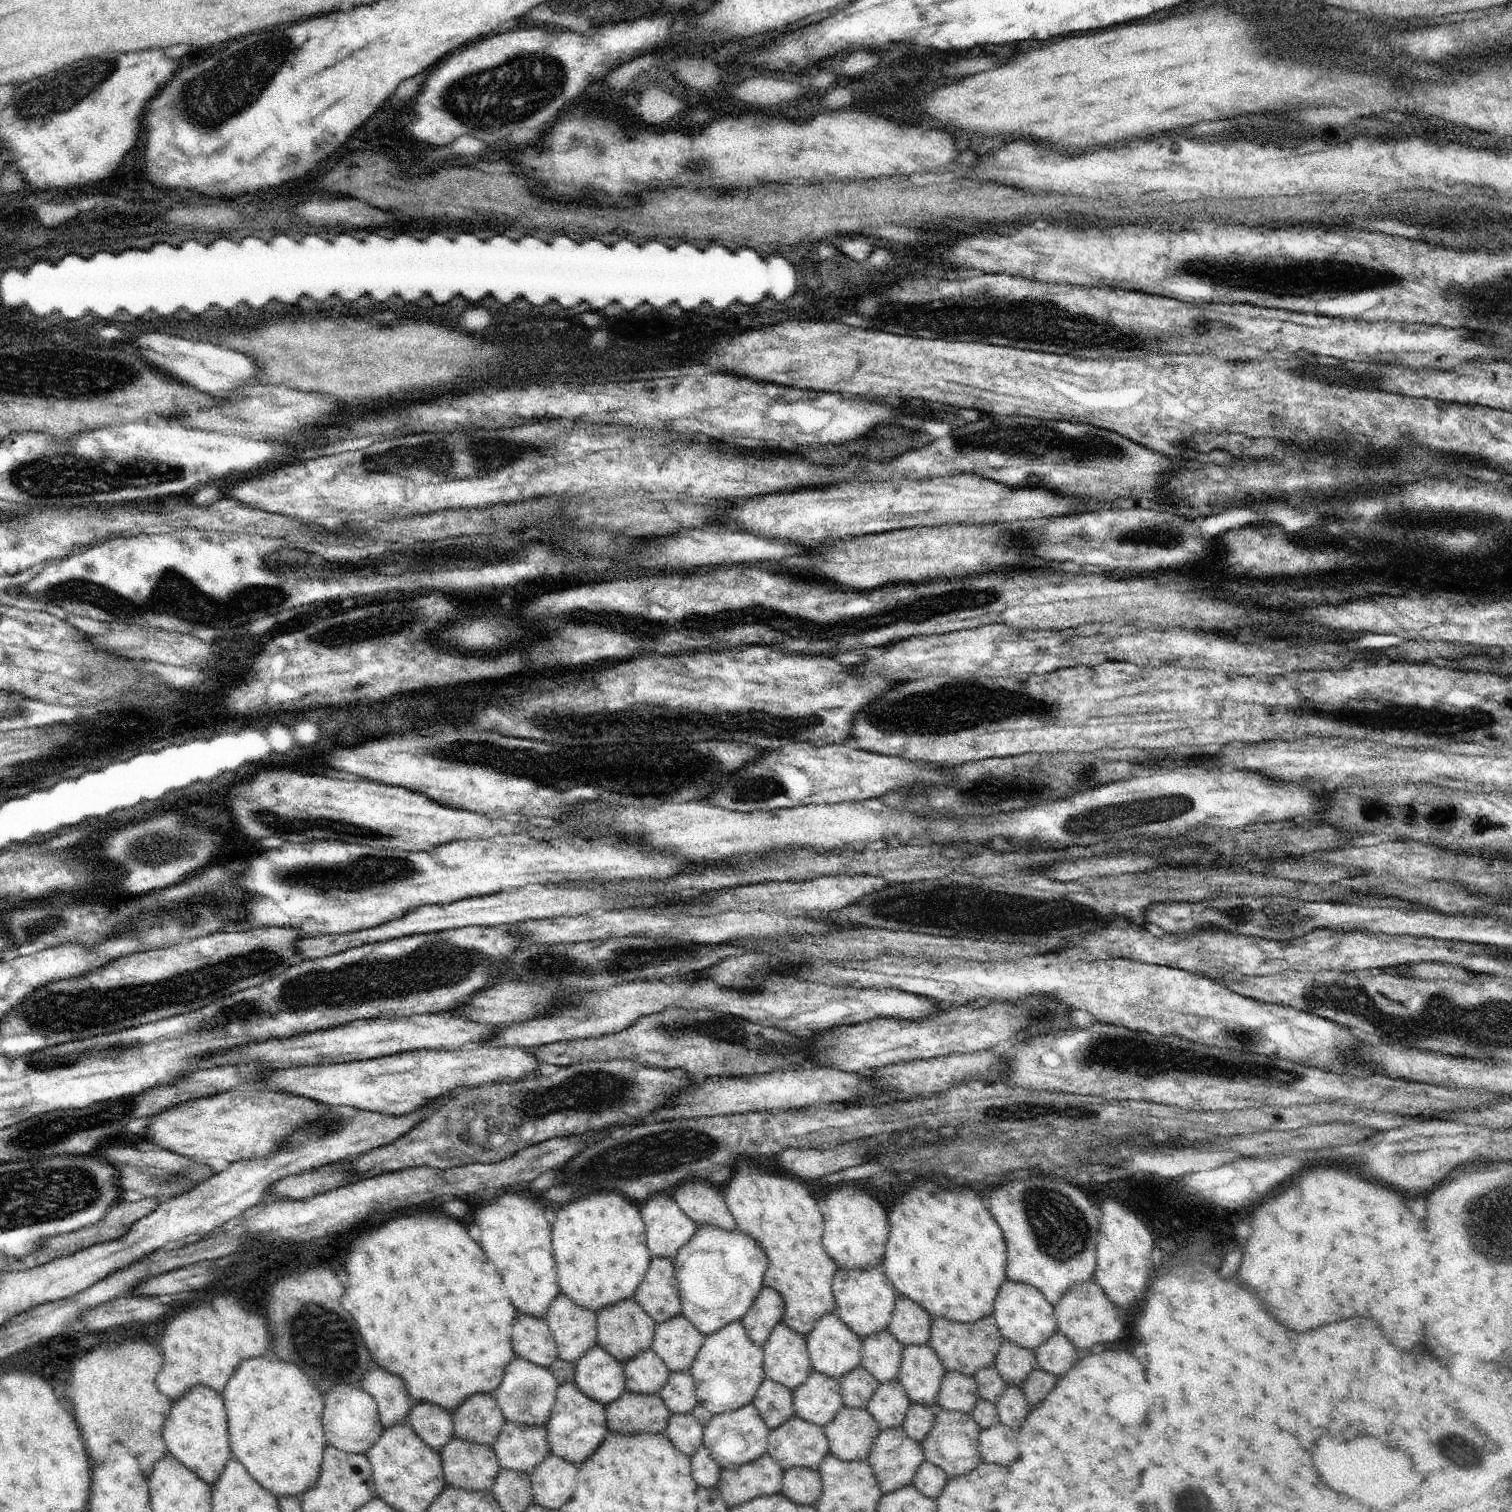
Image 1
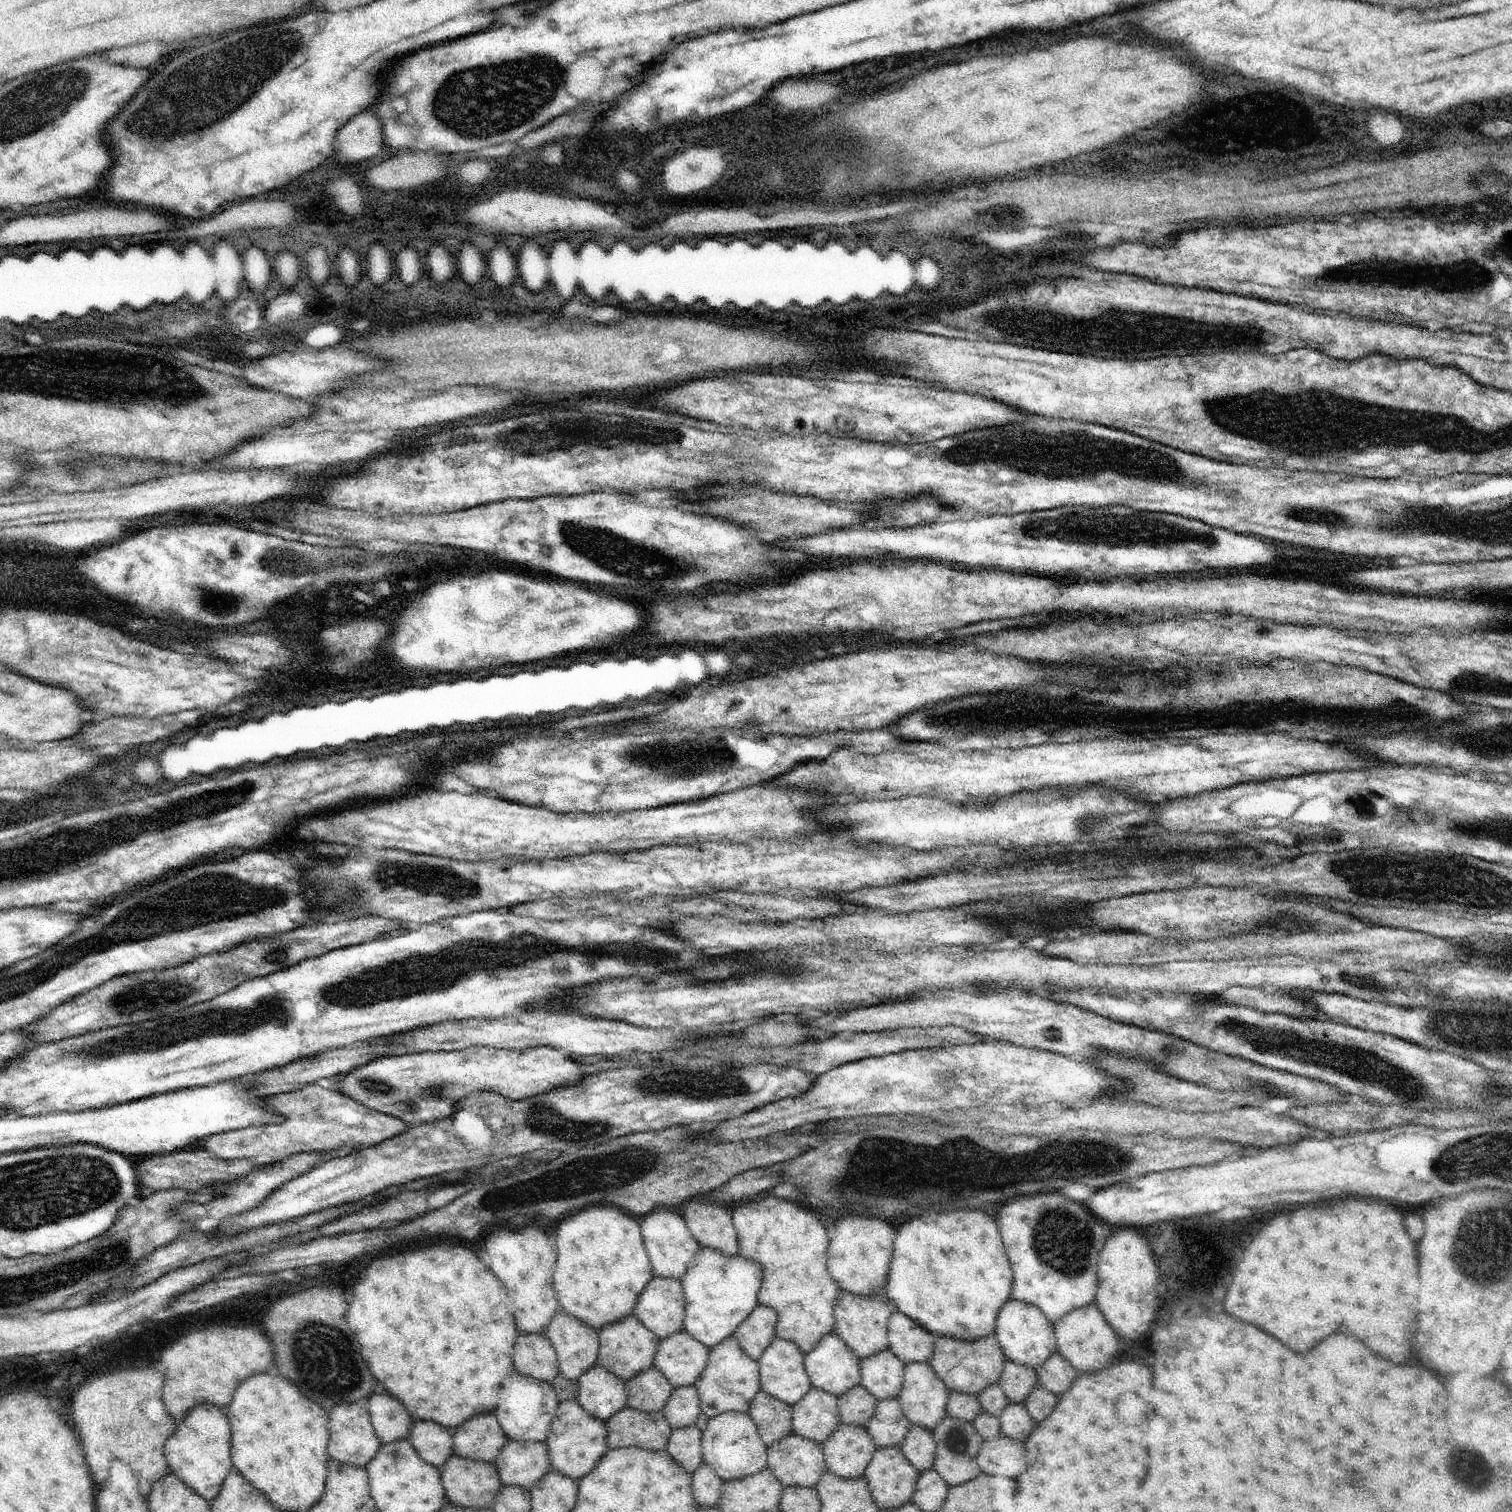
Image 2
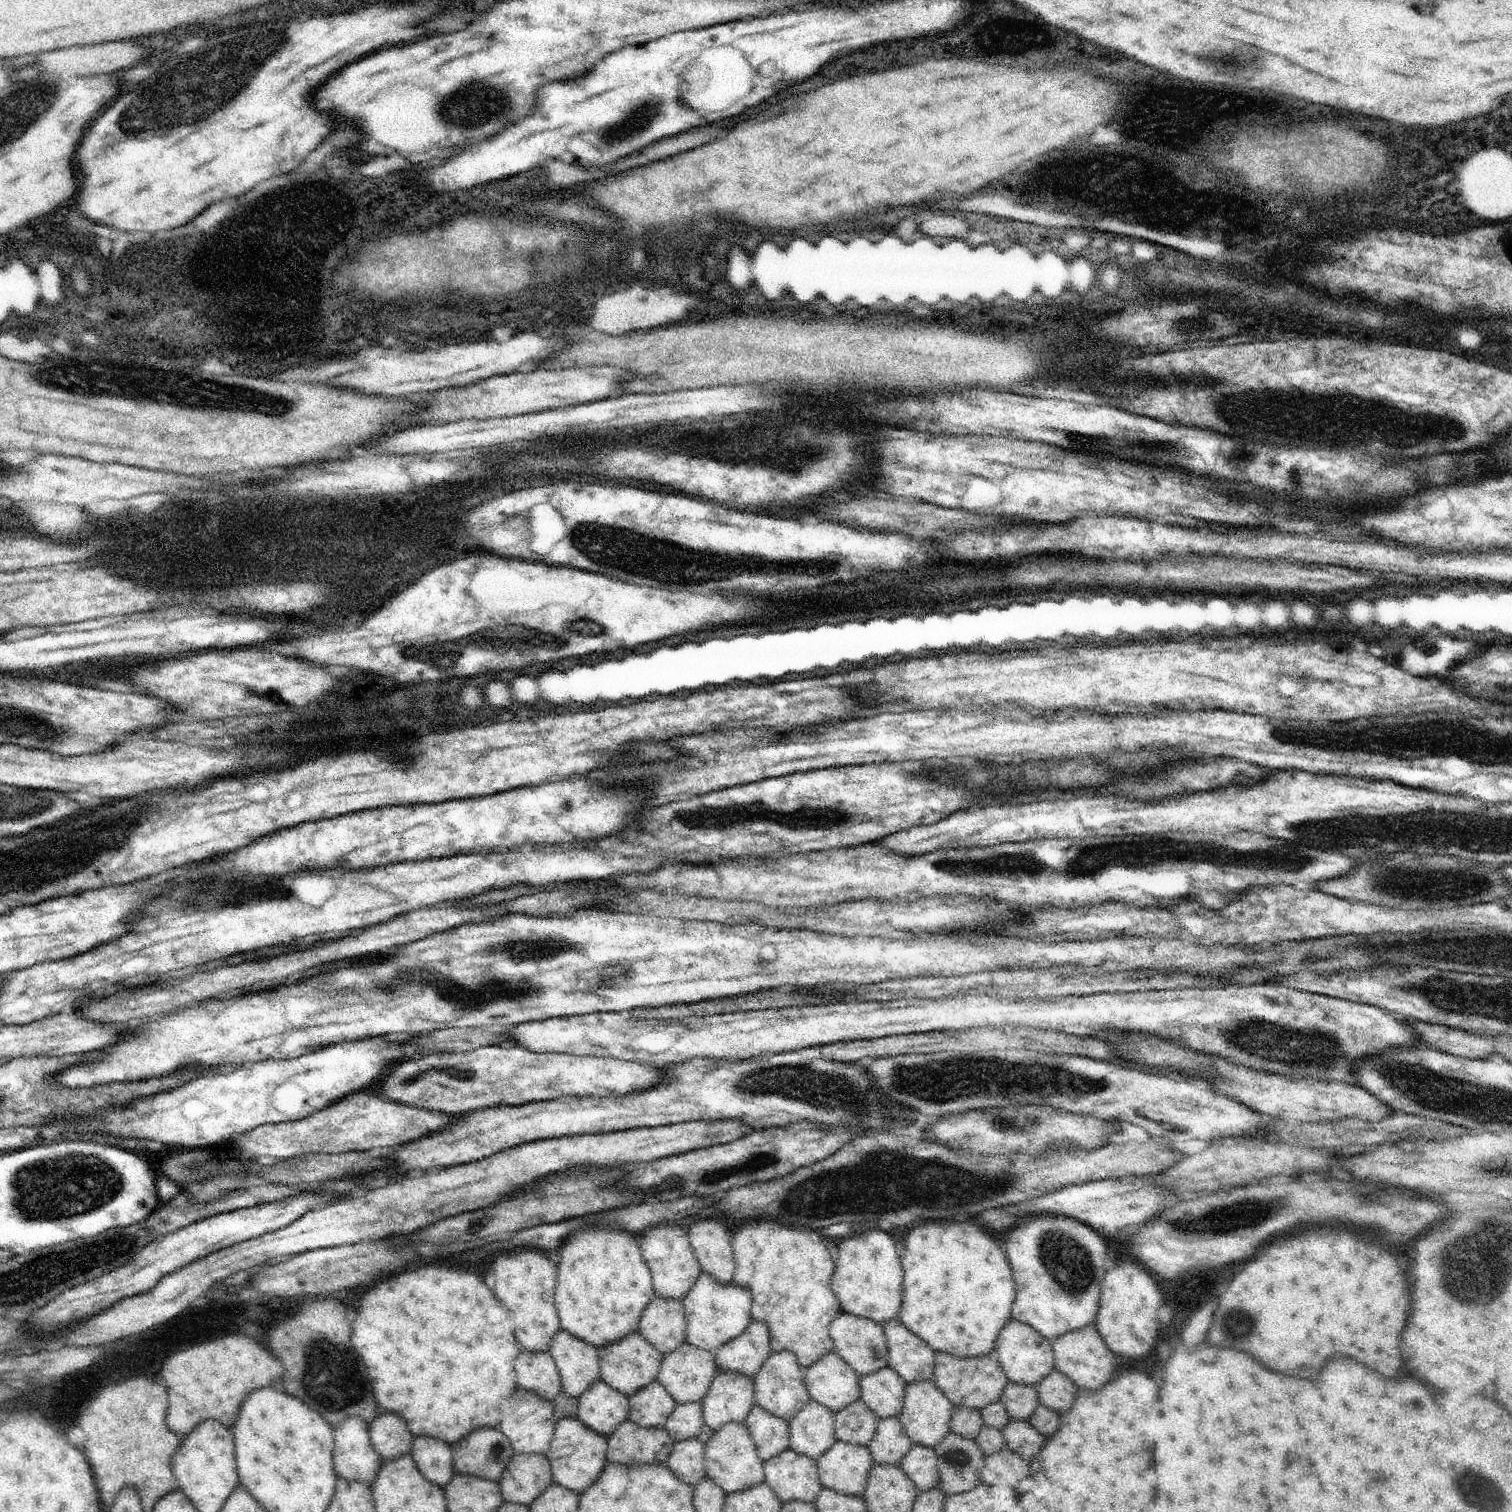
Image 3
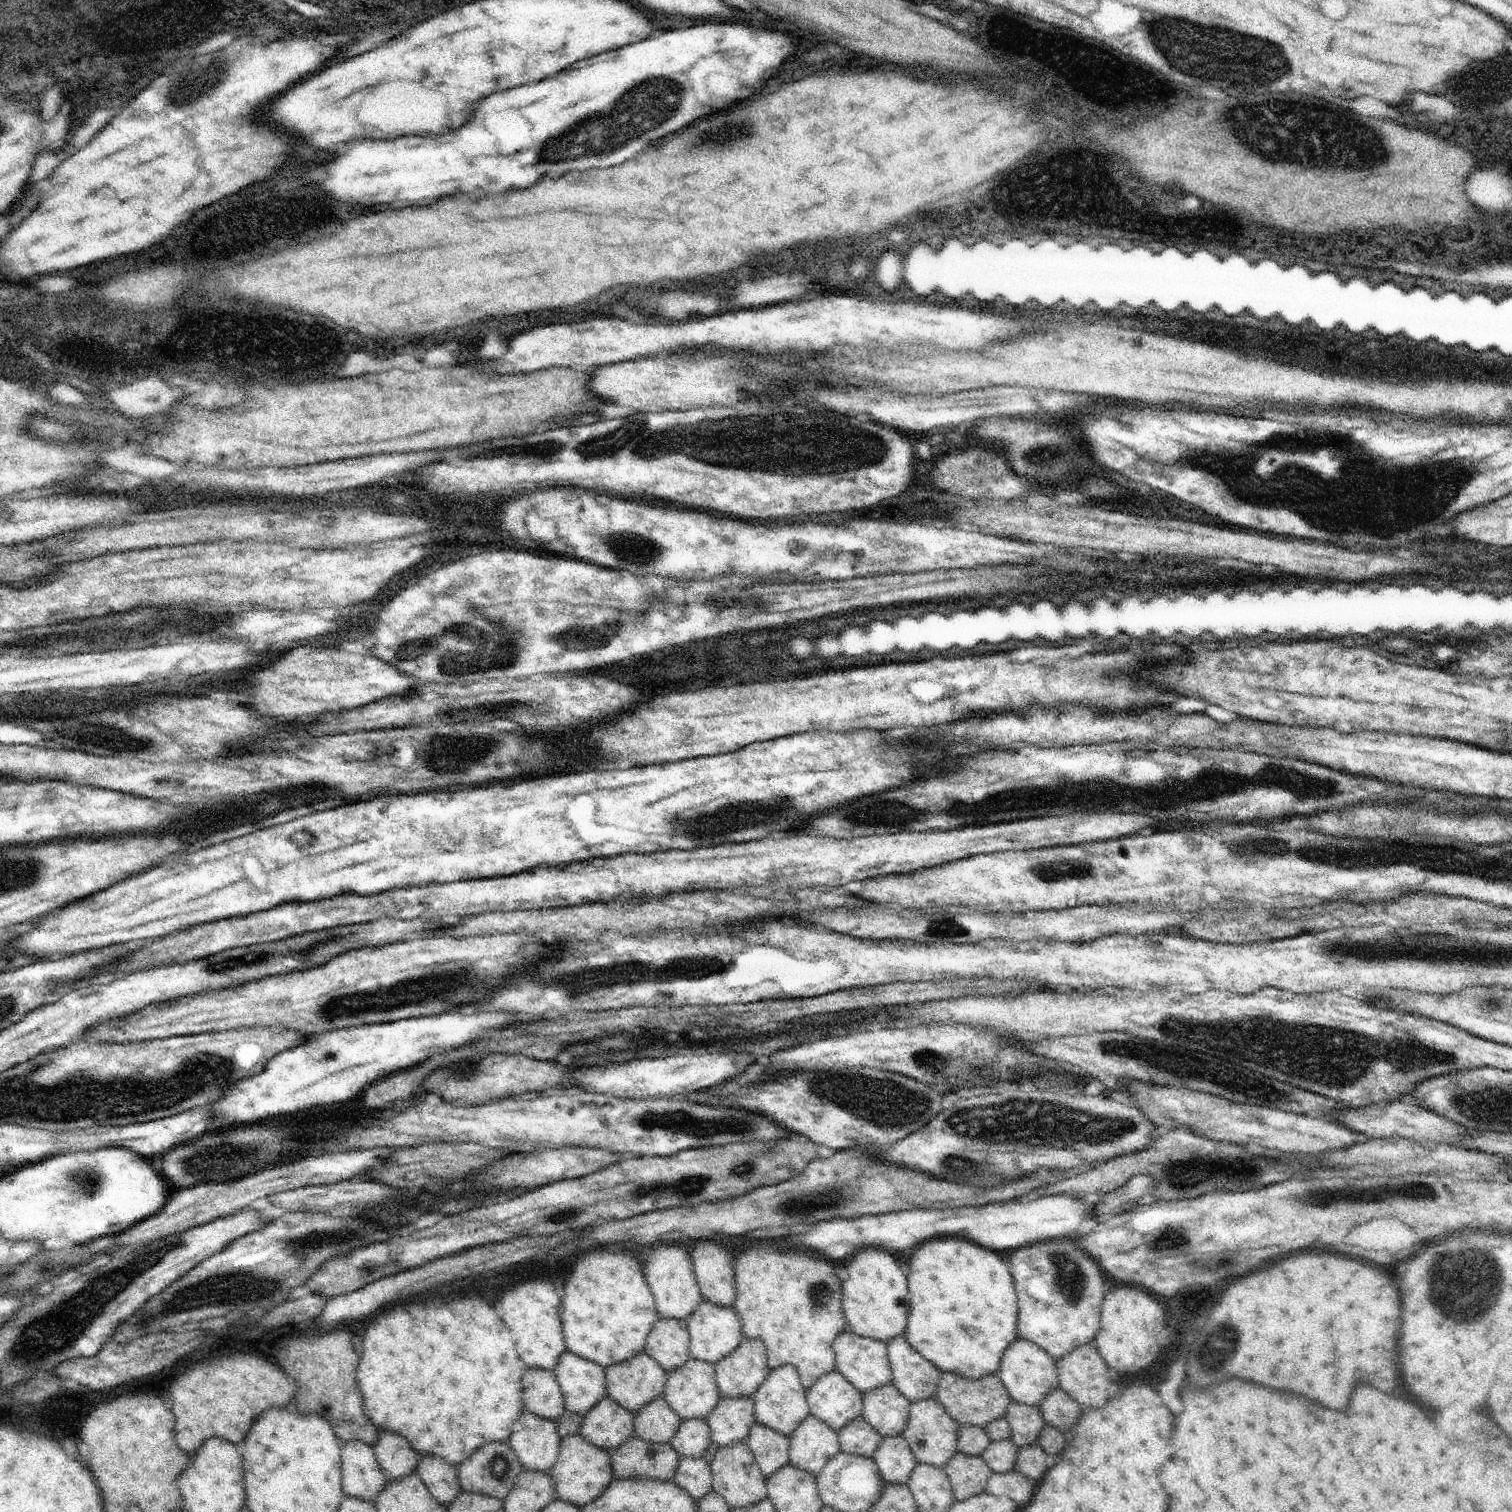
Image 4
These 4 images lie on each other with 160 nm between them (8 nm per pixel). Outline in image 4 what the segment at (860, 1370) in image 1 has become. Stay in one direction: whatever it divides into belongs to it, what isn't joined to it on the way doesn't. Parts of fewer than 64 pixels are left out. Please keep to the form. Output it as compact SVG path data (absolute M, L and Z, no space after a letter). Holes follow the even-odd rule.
M863 1417L852 1420L848 1426L842 1426L836 1432L840 1450L858 1457L873 1458L876 1448L883 1440Z

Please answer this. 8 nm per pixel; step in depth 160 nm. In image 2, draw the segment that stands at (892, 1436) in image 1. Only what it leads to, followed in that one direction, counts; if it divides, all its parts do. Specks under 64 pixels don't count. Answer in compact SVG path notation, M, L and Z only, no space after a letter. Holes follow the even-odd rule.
M901 1446L876 1450L865 1478L878 1510L898 1510L913 1502L920 1474L901 1454Z

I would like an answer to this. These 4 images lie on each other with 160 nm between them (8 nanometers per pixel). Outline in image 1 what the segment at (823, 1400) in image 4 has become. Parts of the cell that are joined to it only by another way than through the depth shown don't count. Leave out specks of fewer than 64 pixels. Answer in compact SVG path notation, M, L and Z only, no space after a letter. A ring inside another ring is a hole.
M836 1310L820 1317L807 1337L811 1368L838 1379L861 1364L862 1339L839 1317Z

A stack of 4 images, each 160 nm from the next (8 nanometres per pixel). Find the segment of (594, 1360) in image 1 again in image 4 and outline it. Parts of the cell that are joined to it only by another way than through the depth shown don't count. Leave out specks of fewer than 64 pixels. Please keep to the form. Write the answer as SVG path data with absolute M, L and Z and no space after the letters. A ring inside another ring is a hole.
M606 1396L583 1418L580 1433L600 1450L611 1452L635 1435L634 1418L634 1413L622 1409Z

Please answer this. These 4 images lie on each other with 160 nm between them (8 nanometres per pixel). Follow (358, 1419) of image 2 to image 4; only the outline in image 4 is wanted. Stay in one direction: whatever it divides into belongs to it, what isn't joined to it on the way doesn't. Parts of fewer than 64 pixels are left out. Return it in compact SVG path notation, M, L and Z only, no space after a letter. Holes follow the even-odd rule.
M360 1440L341 1443L341 1472L345 1497L375 1503L388 1484L376 1461L373 1446Z

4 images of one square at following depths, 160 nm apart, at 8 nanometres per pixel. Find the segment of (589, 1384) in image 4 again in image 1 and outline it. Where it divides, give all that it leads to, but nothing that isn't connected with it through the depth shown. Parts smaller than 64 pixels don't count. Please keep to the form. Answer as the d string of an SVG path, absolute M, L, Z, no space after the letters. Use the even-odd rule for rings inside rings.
M564 1293L557 1294L545 1317L562 1360L575 1364L597 1344L597 1314L576 1306Z

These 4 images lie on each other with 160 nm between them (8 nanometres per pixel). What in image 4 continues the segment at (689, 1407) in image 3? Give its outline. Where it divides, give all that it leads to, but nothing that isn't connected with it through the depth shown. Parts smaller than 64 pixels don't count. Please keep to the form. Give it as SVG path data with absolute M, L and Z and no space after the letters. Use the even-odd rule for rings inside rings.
M692 1418L682 1421L679 1430L669 1444L678 1452L680 1458L703 1458L710 1448L710 1428L702 1419Z

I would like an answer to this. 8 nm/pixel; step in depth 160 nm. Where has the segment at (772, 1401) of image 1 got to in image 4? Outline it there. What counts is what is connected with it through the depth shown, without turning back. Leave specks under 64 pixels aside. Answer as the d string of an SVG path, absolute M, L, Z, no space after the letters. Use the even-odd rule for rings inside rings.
M755 1423L746 1440L758 1468L765 1478L770 1478L778 1470L789 1465L791 1438L768 1426Z

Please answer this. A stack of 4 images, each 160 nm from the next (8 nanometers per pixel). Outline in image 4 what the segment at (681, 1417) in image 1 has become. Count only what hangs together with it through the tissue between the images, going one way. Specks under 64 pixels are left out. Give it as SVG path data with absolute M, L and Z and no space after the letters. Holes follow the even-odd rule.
M681 1458L672 1480L699 1501L712 1491L711 1466L703 1458Z

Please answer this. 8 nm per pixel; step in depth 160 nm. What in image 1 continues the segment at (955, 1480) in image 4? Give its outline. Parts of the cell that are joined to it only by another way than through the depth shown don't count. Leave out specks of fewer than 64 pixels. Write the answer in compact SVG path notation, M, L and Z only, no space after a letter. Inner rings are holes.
M939 1408L932 1430L921 1442L925 1460L939 1466L950 1478L962 1476L983 1462L979 1453L980 1433L980 1425L970 1414Z

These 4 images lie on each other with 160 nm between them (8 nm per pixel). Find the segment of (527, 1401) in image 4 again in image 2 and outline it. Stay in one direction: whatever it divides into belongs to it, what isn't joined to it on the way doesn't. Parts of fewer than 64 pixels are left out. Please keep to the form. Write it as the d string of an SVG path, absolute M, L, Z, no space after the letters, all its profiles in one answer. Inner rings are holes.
M522 1334L514 1346L514 1366L520 1374L552 1382L559 1374L557 1356L545 1334Z

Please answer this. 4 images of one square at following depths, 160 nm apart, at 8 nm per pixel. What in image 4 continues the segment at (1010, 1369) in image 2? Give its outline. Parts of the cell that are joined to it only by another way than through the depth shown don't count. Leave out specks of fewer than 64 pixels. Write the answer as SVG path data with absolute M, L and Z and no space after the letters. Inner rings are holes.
M1012 1401L1005 1418L1011 1427L1011 1440L1018 1449L1036 1443L1045 1426L1039 1406L1024 1406Z

